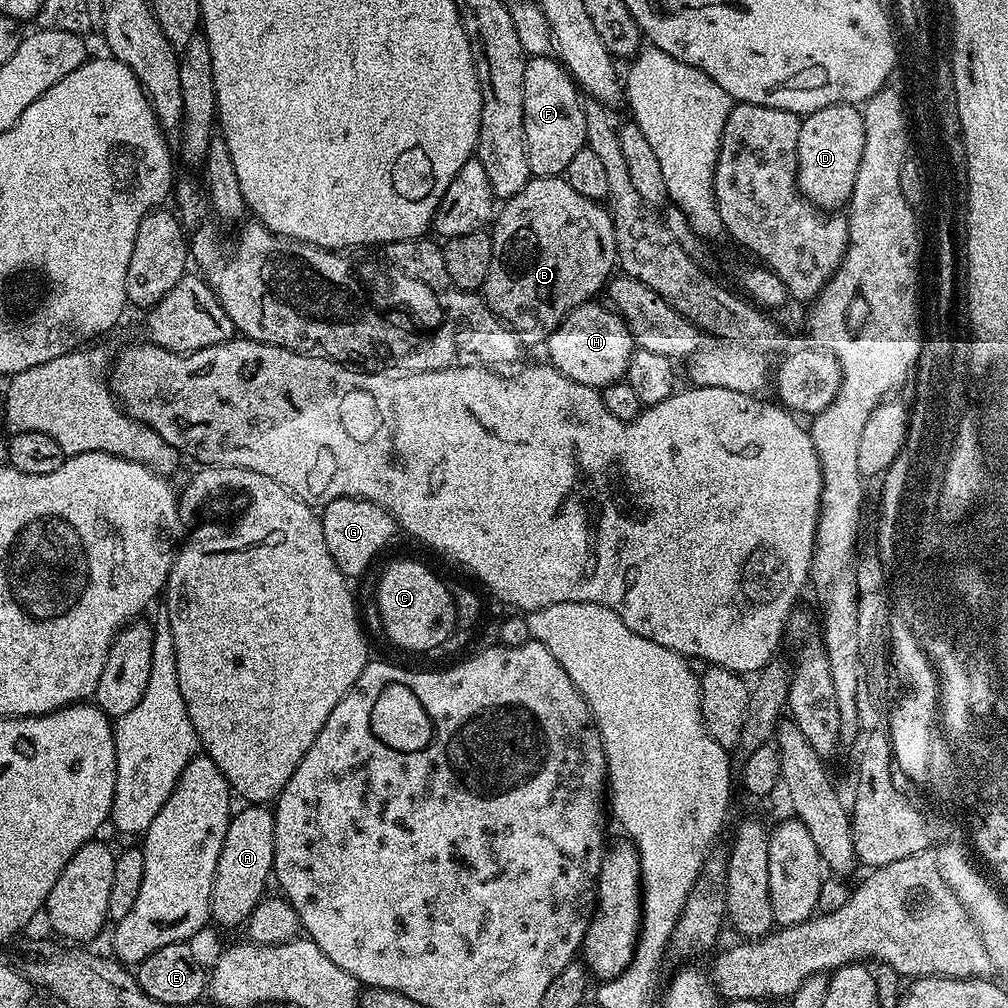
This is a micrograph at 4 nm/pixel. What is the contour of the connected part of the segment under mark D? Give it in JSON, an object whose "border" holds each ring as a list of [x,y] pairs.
{"border":[[[835,104],[807,113],[800,122],[796,155],[796,184],[803,196],[816,208],[843,209],[852,198],[858,162],[862,162],[862,146],[866,146],[866,130],[857,105]]]}

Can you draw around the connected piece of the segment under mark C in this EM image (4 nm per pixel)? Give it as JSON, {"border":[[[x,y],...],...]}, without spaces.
{"border":[[[396,560],[381,574],[374,603],[380,609],[383,635],[408,652],[432,652],[458,628],[451,587],[416,560]]]}

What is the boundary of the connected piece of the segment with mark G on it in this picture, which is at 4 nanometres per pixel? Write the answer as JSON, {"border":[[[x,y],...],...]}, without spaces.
{"border":[[[335,500],[324,505],[322,515],[320,516],[320,525],[322,534],[326,538],[326,550],[330,550],[330,558],[338,566],[338,570],[343,576],[355,578],[360,576],[372,564],[372,559],[387,546],[392,540],[392,535],[398,532],[398,525],[382,506],[373,504],[371,500]]]}

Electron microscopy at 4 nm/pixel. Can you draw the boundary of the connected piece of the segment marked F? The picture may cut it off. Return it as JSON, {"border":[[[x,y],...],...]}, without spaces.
{"border":[[[551,55],[531,57],[524,66],[524,145],[529,173],[563,177],[574,154],[586,147],[585,138],[584,105],[576,81],[559,59]]]}

